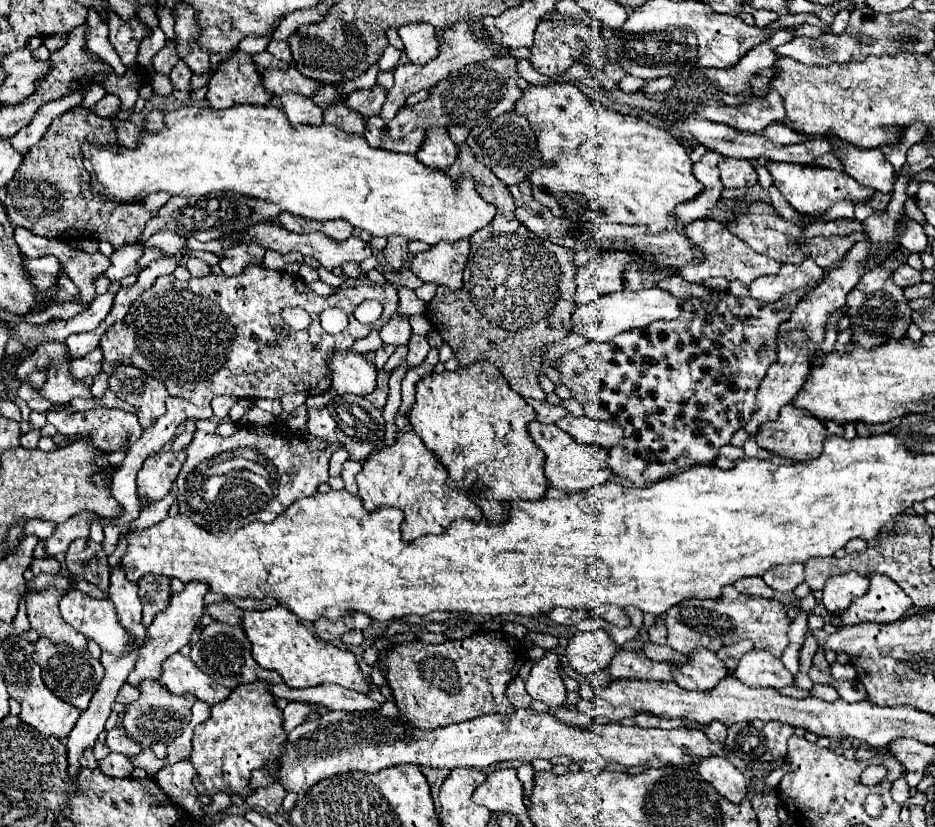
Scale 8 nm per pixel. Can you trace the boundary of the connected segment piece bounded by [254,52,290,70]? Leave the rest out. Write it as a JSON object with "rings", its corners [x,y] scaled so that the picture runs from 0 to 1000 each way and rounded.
{"rings":[[[287,63],[272,65],[272,75],[274,75],[278,82],[299,82],[299,85],[308,85],[308,82],[310,82],[310,77],[295,73],[295,70],[293,70],[291,65],[287,65]]]}

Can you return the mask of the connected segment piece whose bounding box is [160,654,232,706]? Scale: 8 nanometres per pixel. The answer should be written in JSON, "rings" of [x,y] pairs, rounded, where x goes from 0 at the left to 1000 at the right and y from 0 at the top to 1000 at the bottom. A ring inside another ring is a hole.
{"rings":[[[184,791],[184,796],[180,796],[171,825],[186,839],[205,837],[212,846],[225,854],[242,846],[248,837],[246,832],[235,830],[227,820],[222,820],[201,793],[195,791]]]}

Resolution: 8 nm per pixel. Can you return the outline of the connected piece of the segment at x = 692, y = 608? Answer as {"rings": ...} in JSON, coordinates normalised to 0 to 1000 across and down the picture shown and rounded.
{"rings":[[[776,709],[772,723],[766,726],[732,726],[719,733],[710,755],[714,759],[714,781],[727,791],[738,791],[744,784],[757,784],[768,788],[772,781],[787,779],[791,774],[804,774],[806,784],[821,786],[834,796],[843,781],[843,755],[847,750],[841,742],[841,733],[830,723],[809,723],[789,716],[785,709]]]}

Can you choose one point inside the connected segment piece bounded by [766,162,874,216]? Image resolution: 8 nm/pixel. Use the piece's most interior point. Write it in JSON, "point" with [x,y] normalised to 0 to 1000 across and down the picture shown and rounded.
{"point":[865,230]}

